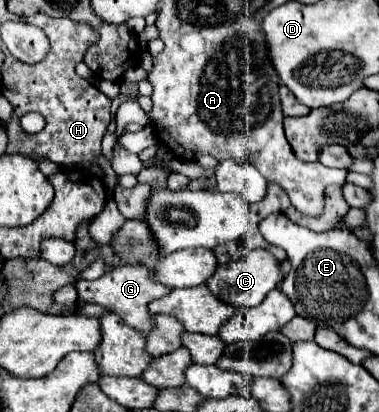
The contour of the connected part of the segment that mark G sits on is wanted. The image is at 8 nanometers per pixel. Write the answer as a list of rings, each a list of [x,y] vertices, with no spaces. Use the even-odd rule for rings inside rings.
[[[121,265],[121,267],[115,267],[107,273],[103,273],[95,281],[79,279],[77,281],[77,293],[79,293],[79,299],[83,299],[85,303],[103,305],[109,311],[117,313],[127,325],[139,329],[141,333],[149,333],[155,327],[155,321],[153,321],[147,305],[151,301],[161,299],[167,293],[171,293],[171,287],[155,281],[155,273],[151,273],[151,269],[147,269],[147,265]]]

